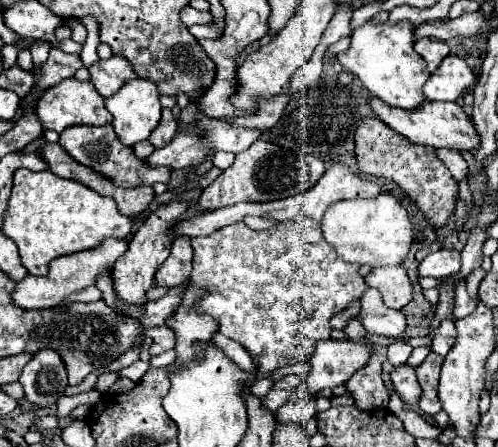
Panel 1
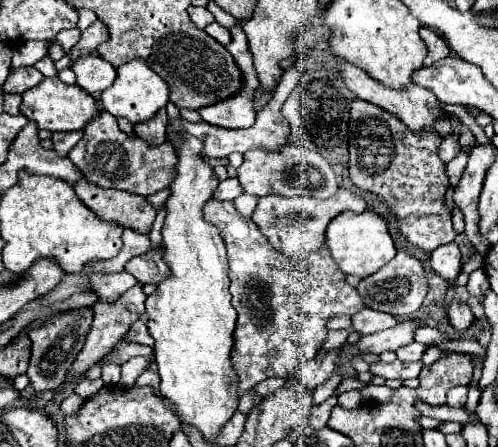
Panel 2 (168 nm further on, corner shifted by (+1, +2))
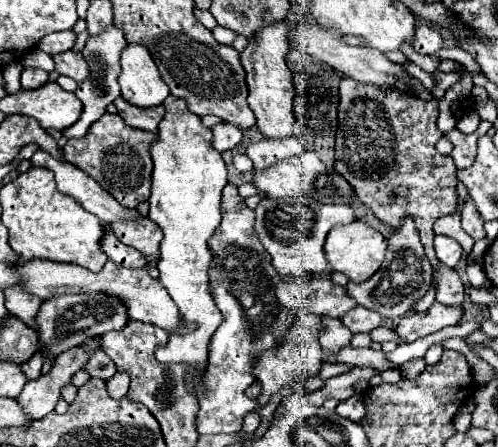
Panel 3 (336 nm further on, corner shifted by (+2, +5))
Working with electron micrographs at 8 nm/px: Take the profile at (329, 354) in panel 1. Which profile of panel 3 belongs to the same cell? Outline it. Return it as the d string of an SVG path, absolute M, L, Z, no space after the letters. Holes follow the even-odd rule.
M435 301L427 313L415 313L415 315L403 317L401 323L395 327L395 331L411 343L419 337L441 331L443 327L457 325L461 319L463 319L463 307L461 305L451 307L451 305L443 305L443 303Z

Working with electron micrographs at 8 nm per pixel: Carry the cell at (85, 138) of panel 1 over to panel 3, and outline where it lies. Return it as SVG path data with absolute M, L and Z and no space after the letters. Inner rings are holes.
M105 113L99 121L91 125L85 137L67 141L63 147L63 155L69 163L73 163L83 173L91 175L103 189L109 189L109 193L125 207L137 207L139 203L149 199L151 193L151 153L149 147L155 141L155 133L147 133L141 129L133 129L125 125L125 121L119 115Z

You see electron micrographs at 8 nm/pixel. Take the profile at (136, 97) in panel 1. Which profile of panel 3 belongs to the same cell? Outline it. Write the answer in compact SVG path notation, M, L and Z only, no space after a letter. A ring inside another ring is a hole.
M127 45L121 53L121 95L137 107L155 107L165 101L169 89L155 61L143 45Z

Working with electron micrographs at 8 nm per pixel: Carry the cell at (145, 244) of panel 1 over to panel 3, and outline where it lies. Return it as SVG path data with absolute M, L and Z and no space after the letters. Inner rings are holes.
M89 343L89 345L69 349L67 353L61 353L47 373L43 373L35 381L25 383L17 401L19 405L23 405L23 411L27 413L27 417L31 417L31 421L43 419L47 413L55 409L61 397L61 387L71 383L71 375L75 371L83 369L83 365L89 359L91 347L93 345Z

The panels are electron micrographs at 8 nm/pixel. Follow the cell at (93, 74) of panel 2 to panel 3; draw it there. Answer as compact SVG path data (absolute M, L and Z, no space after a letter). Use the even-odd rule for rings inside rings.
M69 49L65 53L53 55L53 61L55 61L55 71L59 75L67 75L67 77L75 79L77 83L89 77L89 65L81 53L75 53Z

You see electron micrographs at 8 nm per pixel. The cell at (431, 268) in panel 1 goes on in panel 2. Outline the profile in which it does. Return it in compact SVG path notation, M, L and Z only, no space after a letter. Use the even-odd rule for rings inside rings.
M450 242L450 244L436 248L430 254L430 266L444 280L454 280L462 268L462 254L460 254L458 244Z

